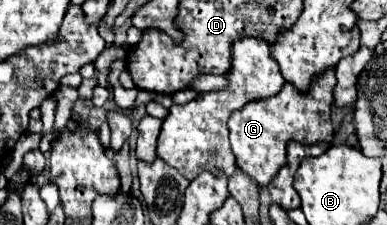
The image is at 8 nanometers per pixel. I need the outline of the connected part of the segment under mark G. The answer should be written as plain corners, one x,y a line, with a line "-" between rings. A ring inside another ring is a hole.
329,69
325,71
325,75
315,79
307,93
299,93
293,85
285,83
277,95
265,101
251,101
249,105
245,105
245,109
233,113
233,117
229,119
229,141
237,157
237,167
259,187
267,187
279,173
279,169
287,163
285,155
289,141
297,141
301,145
331,143
335,131
329,115
335,83
335,71

